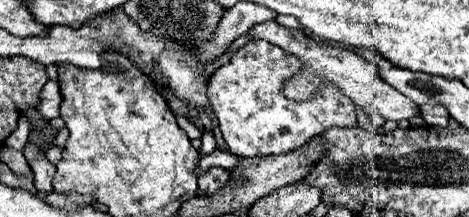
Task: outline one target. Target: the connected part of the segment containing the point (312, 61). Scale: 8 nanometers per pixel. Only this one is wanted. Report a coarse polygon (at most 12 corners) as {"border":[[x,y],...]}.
{"border":[[274,20],[248,34],[304,62],[284,94],[308,100],[332,82],[368,114],[396,122],[420,106],[372,62]]}

